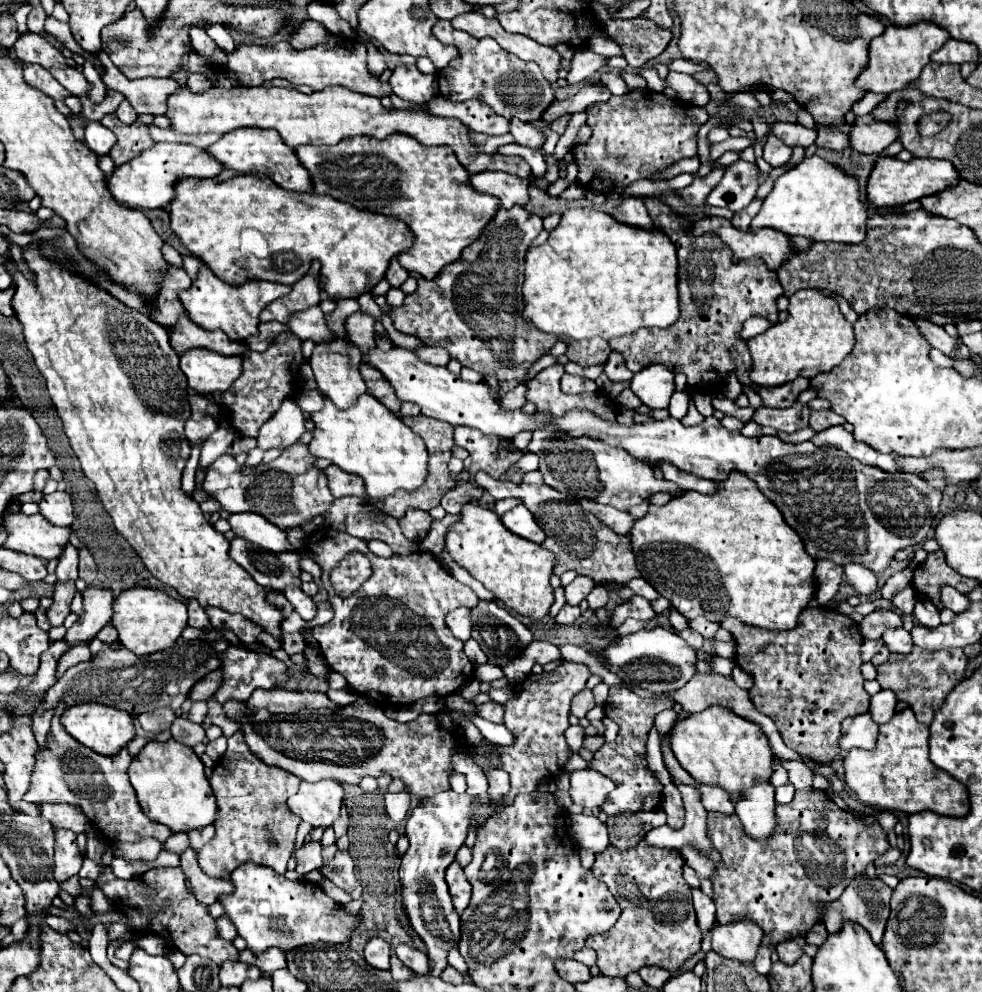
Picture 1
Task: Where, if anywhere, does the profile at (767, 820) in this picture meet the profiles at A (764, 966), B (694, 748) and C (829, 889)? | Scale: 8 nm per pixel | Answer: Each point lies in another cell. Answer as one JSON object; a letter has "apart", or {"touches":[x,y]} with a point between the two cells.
{"A":"apart","B":{"touches":[749,788]},"C":{"touches":[752,837]}}

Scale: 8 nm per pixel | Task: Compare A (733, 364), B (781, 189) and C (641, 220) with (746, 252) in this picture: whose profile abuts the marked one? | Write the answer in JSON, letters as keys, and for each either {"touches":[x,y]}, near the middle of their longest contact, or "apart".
{"A":{"touches":[728,247]},"B":{"touches":[772,230]},"C":"apart"}

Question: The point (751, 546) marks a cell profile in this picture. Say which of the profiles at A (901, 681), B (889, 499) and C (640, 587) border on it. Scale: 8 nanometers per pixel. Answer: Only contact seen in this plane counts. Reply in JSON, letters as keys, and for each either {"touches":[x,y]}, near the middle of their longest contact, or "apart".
{"A":"apart","B":{"touches":[775,507]},"C":{"touches":[651,585]}}

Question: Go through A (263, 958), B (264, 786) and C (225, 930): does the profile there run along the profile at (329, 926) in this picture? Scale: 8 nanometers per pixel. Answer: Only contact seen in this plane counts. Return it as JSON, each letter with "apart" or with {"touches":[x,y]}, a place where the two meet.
{"A":{"touches":[266,949]},"B":{"touches":[256,864]},"C":{"touches":[232,923]}}

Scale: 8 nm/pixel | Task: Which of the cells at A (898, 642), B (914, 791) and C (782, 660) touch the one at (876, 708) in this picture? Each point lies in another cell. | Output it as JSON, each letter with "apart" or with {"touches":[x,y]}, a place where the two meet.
{"A":"apart","B":{"touches":[887,720]},"C":{"touches":[868,705]}}

